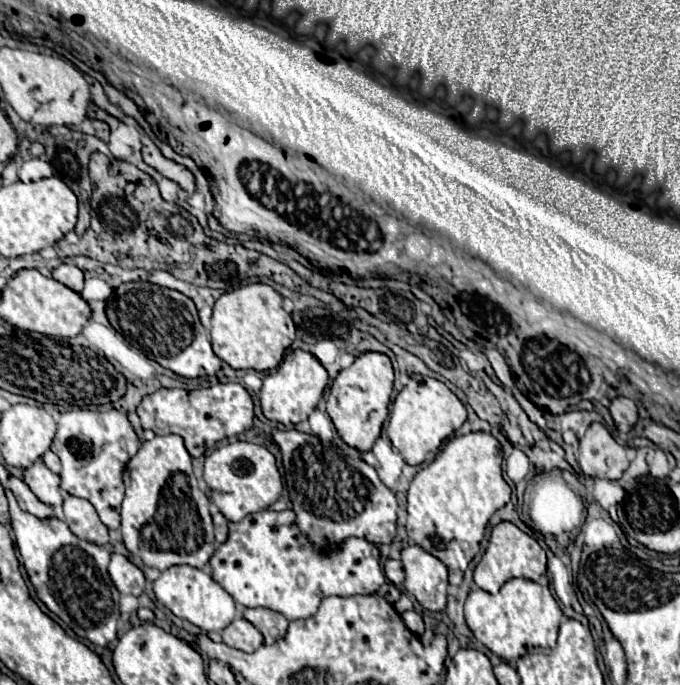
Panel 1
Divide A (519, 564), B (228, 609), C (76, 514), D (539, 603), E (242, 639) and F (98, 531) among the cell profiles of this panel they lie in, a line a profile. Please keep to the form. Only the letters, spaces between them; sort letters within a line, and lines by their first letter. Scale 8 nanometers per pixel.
A
B
C F
D
E

